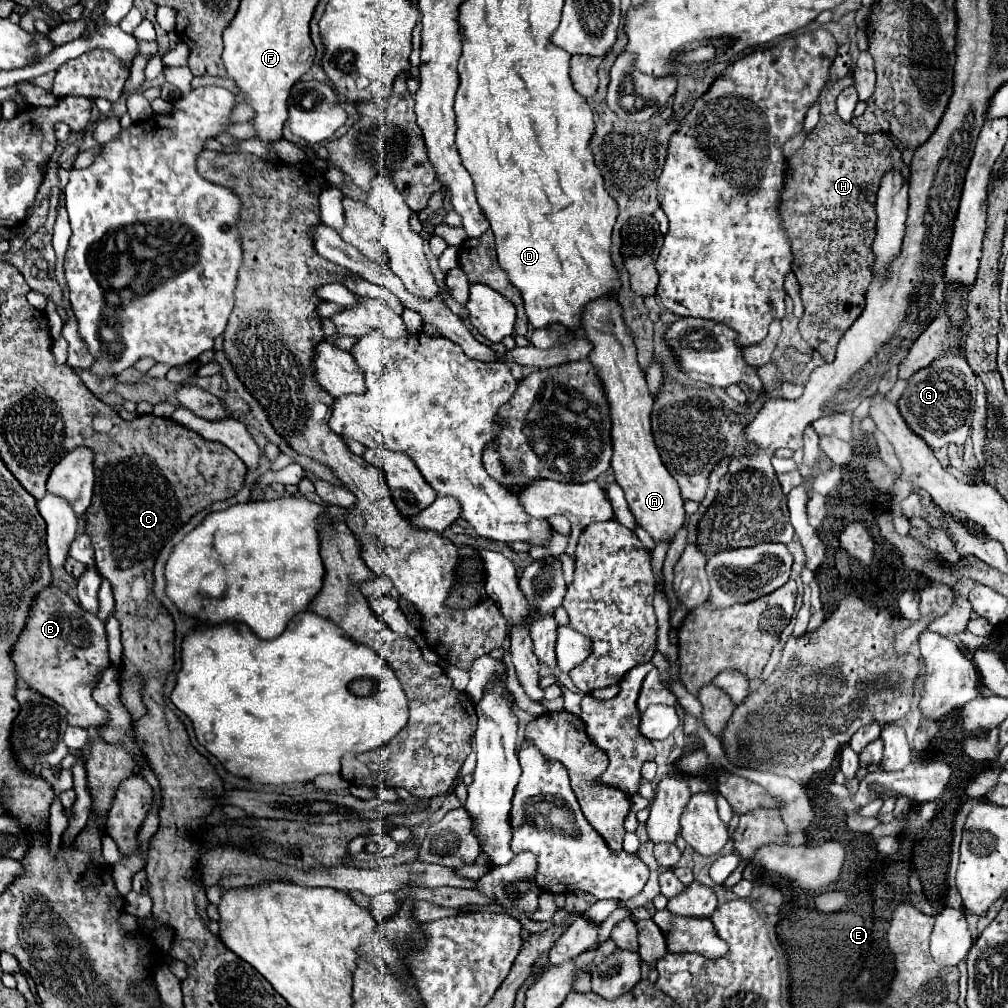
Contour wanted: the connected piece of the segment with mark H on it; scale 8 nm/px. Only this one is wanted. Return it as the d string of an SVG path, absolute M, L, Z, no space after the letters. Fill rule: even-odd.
M846 76L834 84L828 84L820 94L820 122L818 126L806 136L804 146L790 158L790 176L786 178L784 192L782 192L782 226L792 244L792 272L796 274L802 286L802 304L806 308L800 320L800 334L802 338L822 354L826 362L832 362L836 356L838 340L850 328L850 324L862 314L864 308L864 294L872 282L872 236L876 232L876 190L886 172L899 170L909 181L910 169L902 162L902 154L892 142L892 138L884 132L878 134L862 134L852 124L844 122L836 114L836 96L846 88L852 86L852 78Z

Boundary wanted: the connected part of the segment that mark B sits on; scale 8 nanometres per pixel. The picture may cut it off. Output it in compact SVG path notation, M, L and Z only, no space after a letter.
M50 586L38 596L38 604L34 604L34 612L30 614L30 624L12 650L12 660L18 676L22 676L30 688L68 710L70 726L102 728L108 724L108 710L92 698L100 676L110 668L108 634L104 622L82 612L66 592Z

